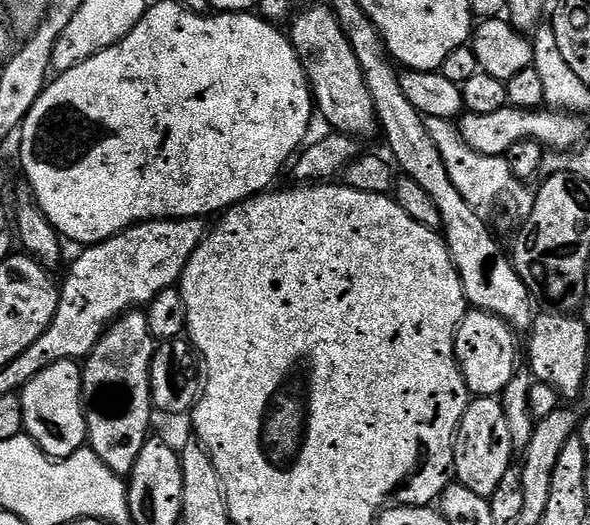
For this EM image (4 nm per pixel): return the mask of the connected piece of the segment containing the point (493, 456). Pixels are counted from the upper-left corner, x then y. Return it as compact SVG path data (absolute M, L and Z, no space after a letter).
M472 397L467 403L467 411L455 436L454 477L469 492L490 500L493 492L501 484L505 472L513 464L511 453L517 450L517 444L511 439L509 420L505 420L505 408L498 397Z

